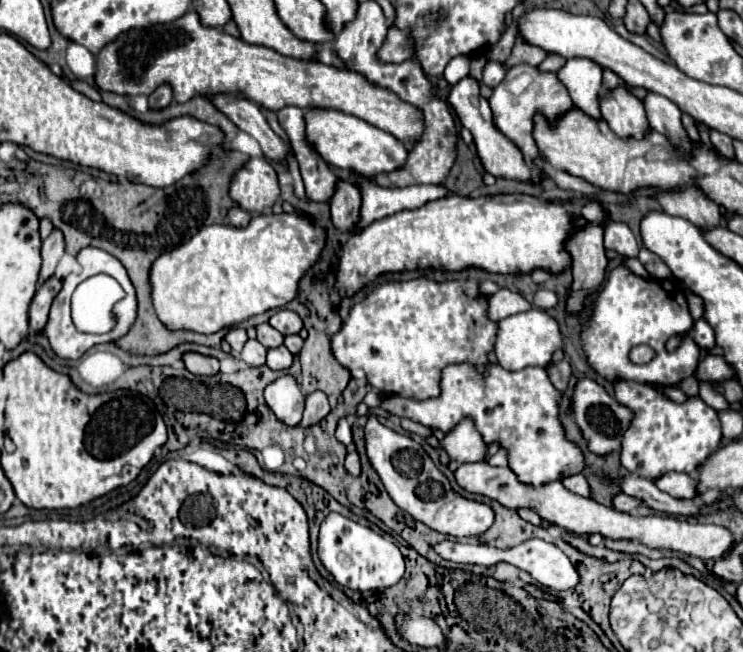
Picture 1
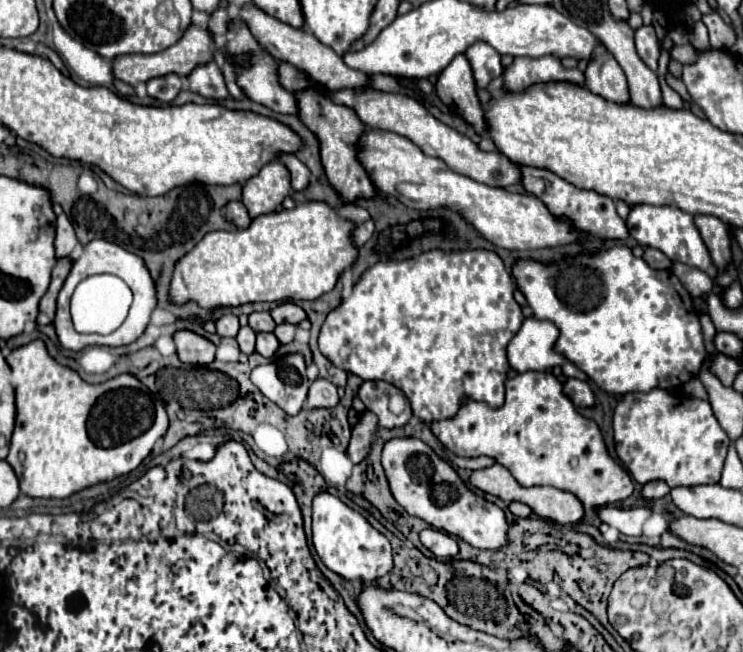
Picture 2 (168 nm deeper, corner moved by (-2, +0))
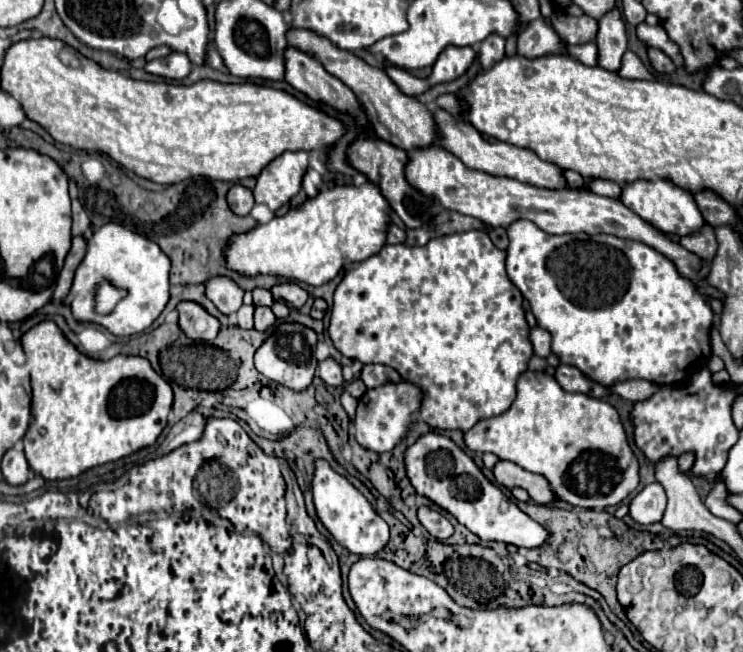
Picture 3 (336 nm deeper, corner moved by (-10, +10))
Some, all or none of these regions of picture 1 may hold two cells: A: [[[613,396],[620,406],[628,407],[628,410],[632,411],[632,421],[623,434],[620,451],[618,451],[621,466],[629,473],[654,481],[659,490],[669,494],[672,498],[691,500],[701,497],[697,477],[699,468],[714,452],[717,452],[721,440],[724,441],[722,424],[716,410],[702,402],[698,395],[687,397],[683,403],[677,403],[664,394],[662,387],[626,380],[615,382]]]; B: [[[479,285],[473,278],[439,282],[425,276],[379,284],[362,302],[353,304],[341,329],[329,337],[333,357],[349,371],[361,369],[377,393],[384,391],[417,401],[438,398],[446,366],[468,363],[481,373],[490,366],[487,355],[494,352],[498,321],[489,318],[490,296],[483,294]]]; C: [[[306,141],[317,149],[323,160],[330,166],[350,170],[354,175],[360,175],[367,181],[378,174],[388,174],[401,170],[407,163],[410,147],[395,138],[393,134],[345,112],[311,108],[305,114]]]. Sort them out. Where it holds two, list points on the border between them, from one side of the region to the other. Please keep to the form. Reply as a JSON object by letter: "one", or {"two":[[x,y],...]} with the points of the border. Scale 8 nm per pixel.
{"A":{"two":[[696,474],[668,471],[654,481]]},"B":"one","C":"one"}

